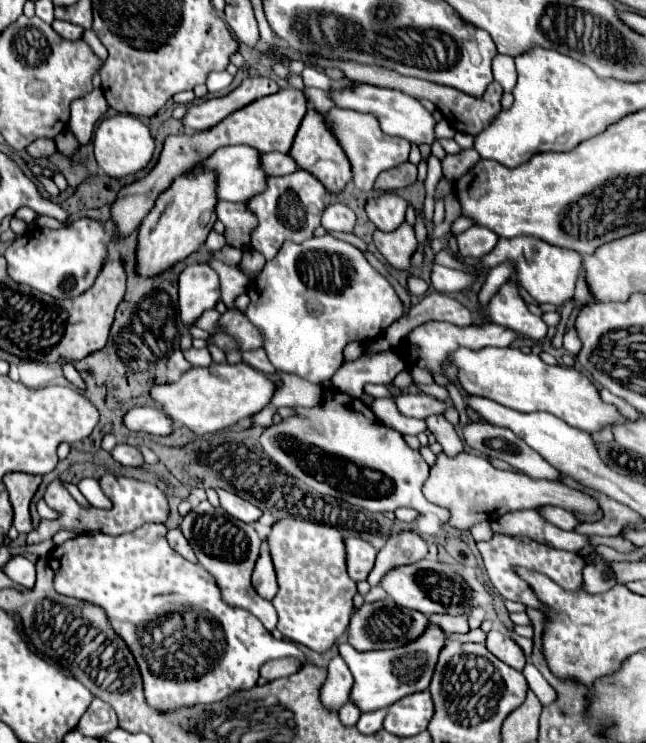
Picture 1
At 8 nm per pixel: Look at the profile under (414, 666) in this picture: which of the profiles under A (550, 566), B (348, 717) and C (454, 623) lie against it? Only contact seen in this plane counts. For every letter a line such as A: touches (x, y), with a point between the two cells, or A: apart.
A: apart
B: touches (355, 704)
C: touches (439, 626)

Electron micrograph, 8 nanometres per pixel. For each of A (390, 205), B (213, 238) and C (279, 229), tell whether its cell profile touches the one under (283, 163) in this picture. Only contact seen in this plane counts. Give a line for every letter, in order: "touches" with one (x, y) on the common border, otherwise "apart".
A: apart
B: apart
C: touches (285, 174)

